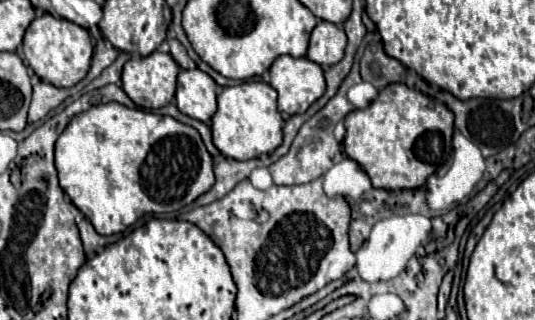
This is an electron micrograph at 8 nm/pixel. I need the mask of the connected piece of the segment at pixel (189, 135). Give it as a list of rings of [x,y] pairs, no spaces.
[[[119,103],[95,105],[89,111],[75,115],[55,143],[55,167],[63,191],[91,221],[99,235],[123,233],[147,213],[159,215],[179,211],[207,193],[215,183],[211,155],[193,127],[175,121],[173,117],[129,109]]]

